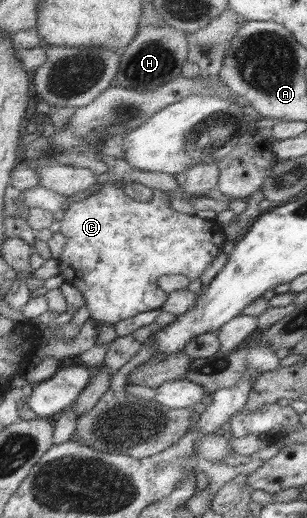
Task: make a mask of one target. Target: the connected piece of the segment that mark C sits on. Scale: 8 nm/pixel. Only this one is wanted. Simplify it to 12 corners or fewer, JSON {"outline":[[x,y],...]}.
{"outline":[[110,180],[57,216],[58,274],[105,324],[160,308],[226,236]]}

